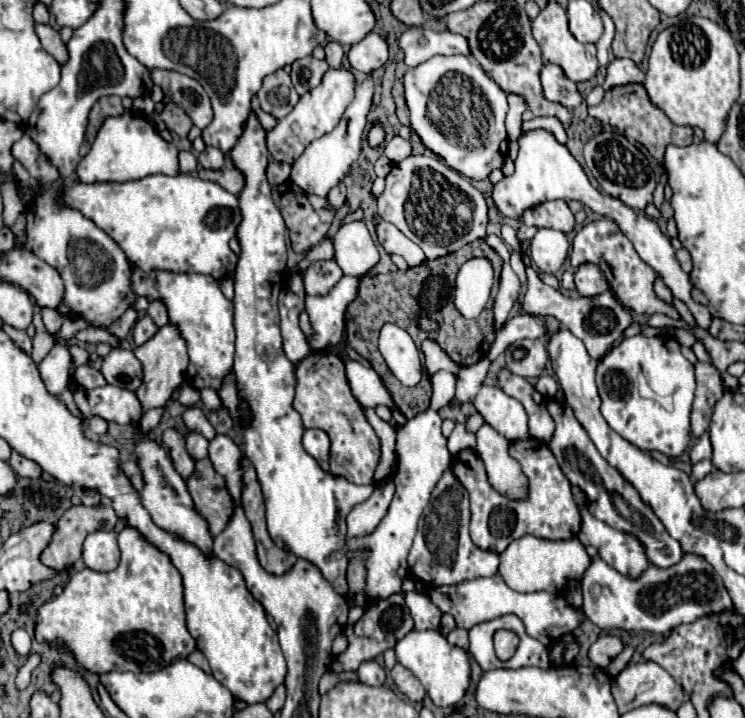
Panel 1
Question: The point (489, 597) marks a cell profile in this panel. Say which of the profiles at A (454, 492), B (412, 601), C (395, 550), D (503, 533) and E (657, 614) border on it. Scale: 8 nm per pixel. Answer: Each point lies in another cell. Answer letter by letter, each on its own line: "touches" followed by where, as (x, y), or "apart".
A: touches (461, 580)
B: touches (433, 602)
C: apart
D: apart
E: touches (583, 613)

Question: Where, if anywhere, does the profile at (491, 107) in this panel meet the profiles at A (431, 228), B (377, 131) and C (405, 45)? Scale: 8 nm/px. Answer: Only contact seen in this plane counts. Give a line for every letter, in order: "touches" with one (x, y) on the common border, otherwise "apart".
A: touches (452, 167)
B: apart
C: touches (437, 54)

